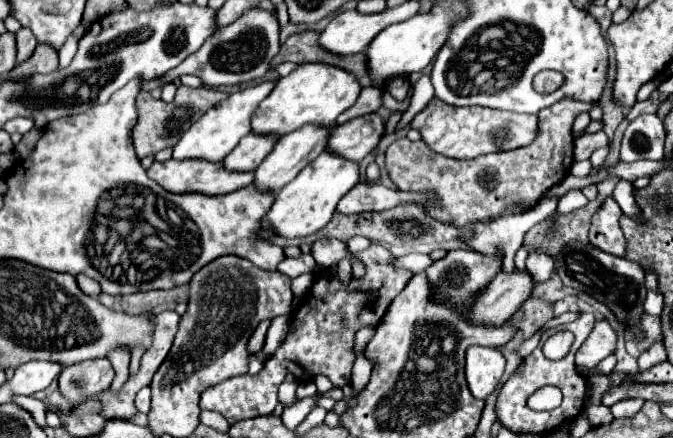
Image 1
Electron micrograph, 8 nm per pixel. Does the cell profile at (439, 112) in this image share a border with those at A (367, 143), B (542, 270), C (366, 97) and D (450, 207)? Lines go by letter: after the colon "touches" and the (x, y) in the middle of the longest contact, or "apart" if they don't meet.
A: apart
B: apart
C: apart
D: touches (514, 148)

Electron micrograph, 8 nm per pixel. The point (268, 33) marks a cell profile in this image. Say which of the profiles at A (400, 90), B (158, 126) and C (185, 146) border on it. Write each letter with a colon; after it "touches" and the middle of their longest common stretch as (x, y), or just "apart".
A: apart
B: touches (211, 87)
C: touches (252, 82)

